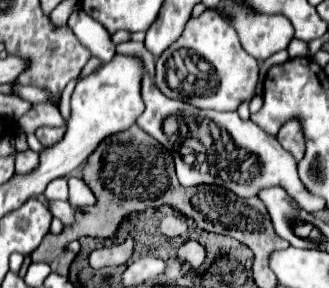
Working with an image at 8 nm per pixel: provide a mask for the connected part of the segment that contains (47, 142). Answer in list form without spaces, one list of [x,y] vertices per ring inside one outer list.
[[[64,126],[62,128],[40,128],[36,132],[36,138],[42,142],[42,146],[50,148],[50,146],[54,146],[56,142],[60,142],[64,138],[64,130],[66,130]]]

